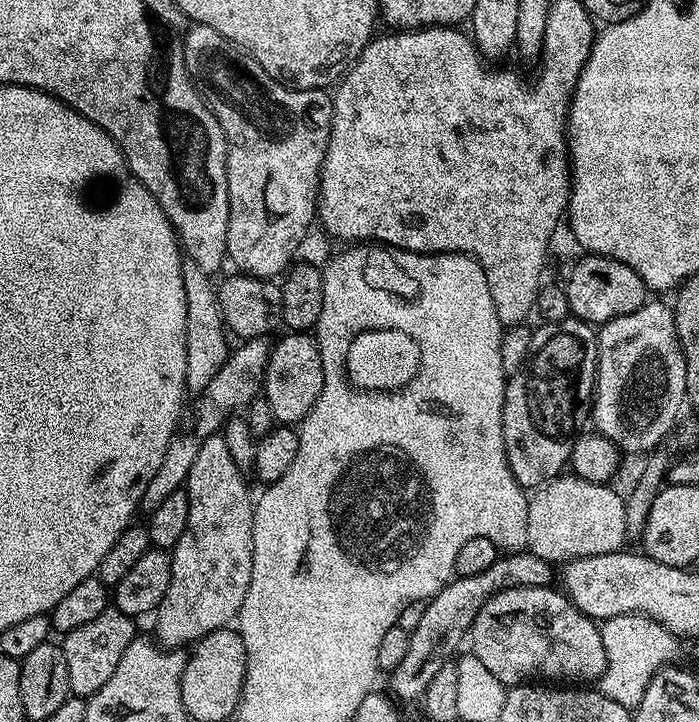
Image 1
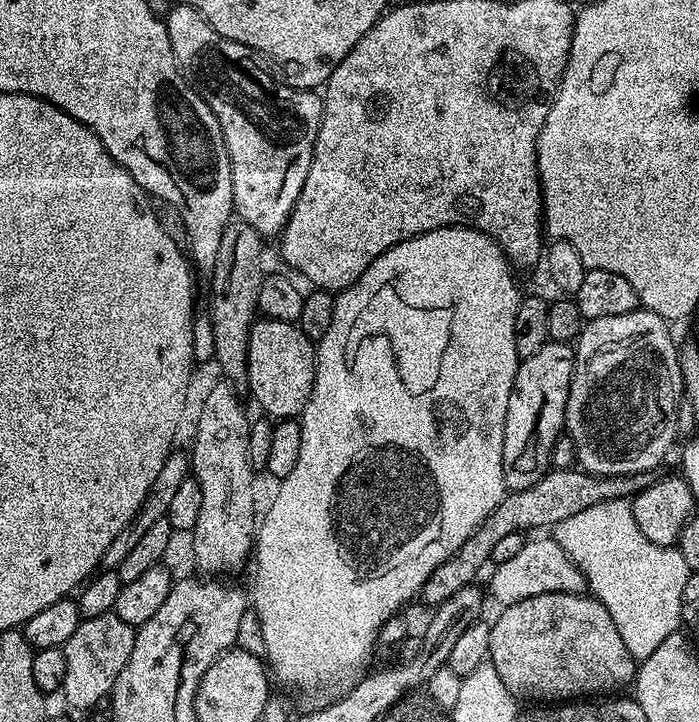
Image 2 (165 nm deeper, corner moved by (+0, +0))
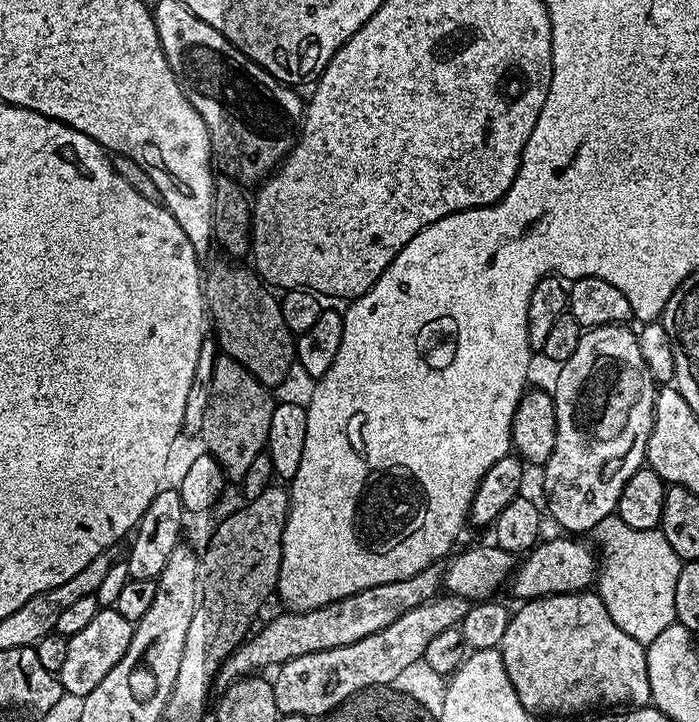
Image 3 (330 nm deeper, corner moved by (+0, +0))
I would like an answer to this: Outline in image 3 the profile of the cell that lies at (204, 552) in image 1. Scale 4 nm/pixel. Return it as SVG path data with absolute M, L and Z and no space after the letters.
M217 359L210 385L210 406L206 406L206 418L202 418L200 436L208 447L205 448L207 455L223 466L229 481L243 480L254 458L265 451L270 434L270 418L277 405L272 396L273 393L237 360Z

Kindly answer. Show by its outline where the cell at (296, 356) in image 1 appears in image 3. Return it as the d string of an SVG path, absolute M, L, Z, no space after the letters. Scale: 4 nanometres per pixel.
M216 264L209 272L207 269L202 283L206 316L211 331L216 331L219 351L227 359L237 360L269 390L276 390L296 364L294 333L282 318L277 293L251 267L235 268L232 264Z

